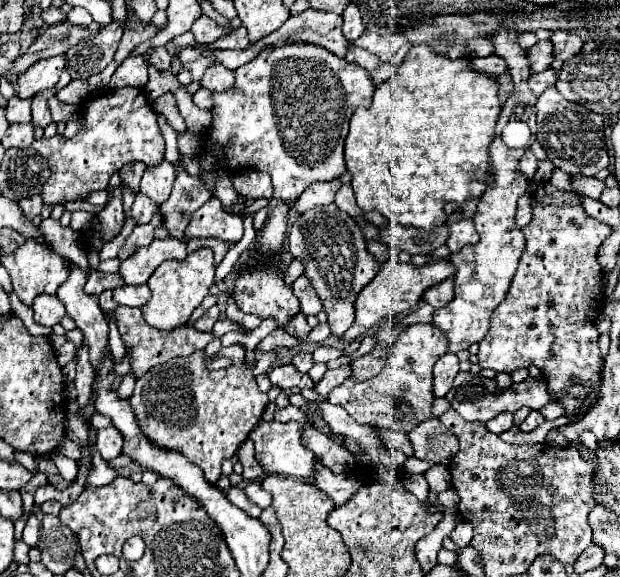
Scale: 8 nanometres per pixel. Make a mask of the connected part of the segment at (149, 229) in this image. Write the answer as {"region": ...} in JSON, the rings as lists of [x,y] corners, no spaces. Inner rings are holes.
{"region":[[[156,215],[148,225],[136,225],[136,229],[132,231],[132,235],[126,239],[124,247],[120,249],[118,259],[124,261],[130,255],[134,255],[136,249],[148,247],[152,243],[152,239],[154,239],[154,229],[158,229],[158,227],[162,227],[162,217],[160,215]]]}

